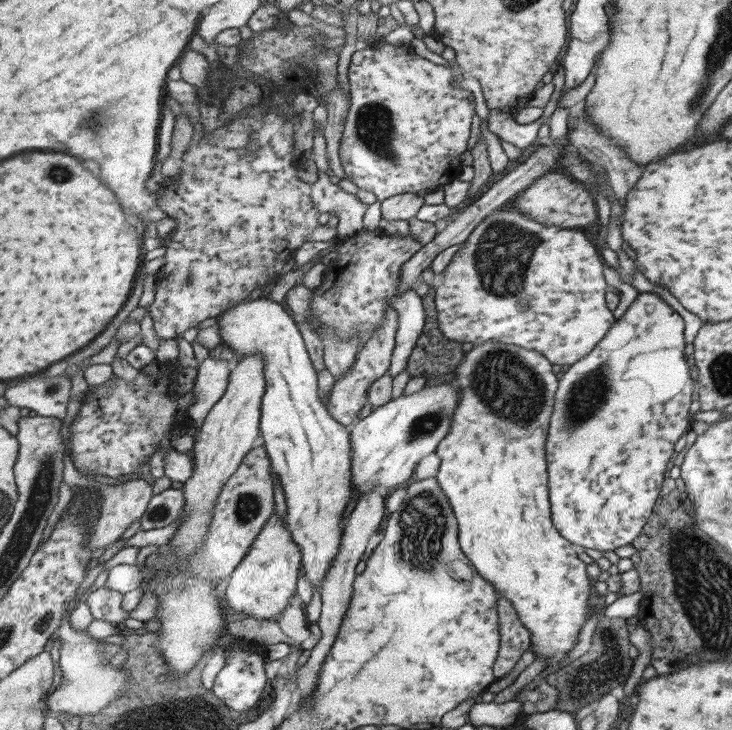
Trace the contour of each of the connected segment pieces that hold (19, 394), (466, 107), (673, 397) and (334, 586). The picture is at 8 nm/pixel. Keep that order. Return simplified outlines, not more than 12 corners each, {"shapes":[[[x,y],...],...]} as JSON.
{"shapes":[[[67,374],[20,378],[4,392],[10,406],[65,417]],[[410,45],[359,47],[339,146],[380,203],[458,178],[475,105]],[[642,292],[558,375],[551,518],[632,544],[696,383],[685,323]],[[382,488],[363,494],[321,582],[322,636],[297,685],[307,698],[349,609],[356,566],[386,520]]]}

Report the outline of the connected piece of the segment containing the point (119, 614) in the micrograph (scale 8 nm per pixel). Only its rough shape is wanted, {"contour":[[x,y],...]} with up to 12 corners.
{"contour":[[101,586],[85,603],[92,618],[122,625],[122,594]]}

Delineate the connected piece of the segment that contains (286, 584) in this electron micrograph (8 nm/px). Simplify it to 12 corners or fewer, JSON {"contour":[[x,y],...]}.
{"contour":[[270,521],[233,570],[229,606],[278,620],[297,592],[301,548]]}

